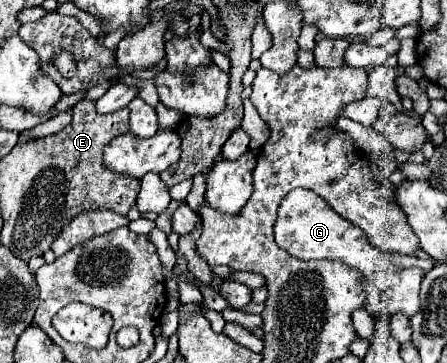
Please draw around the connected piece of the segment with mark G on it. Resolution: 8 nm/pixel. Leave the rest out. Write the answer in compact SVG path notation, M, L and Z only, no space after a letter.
M295 188L281 200L275 220L275 242L299 260L341 260L357 268L365 276L365 310L373 318L391 318L397 312L407 312L407 316L413 316L419 308L419 286L425 272L421 268L399 270L393 266L389 254L371 246L357 226L341 218L321 196L311 190Z

